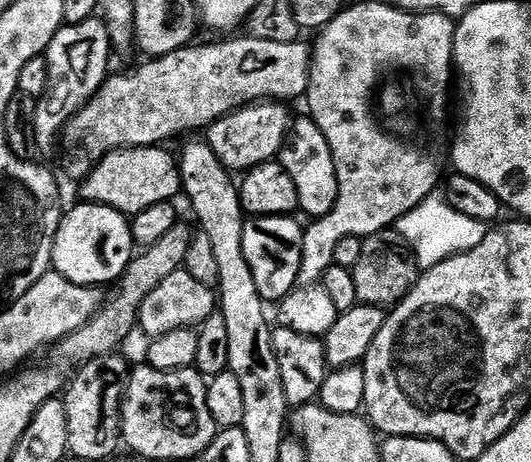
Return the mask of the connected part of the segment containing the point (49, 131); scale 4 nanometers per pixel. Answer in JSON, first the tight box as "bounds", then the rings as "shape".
{"bounds":[34,17,113,152],"shape":[[[100,17],[84,20],[80,24],[67,24],[61,27],[54,41],[50,41],[46,52],[48,89],[34,107],[34,142],[41,152],[57,150],[64,122],[104,84],[110,74],[108,58],[113,58],[113,55],[108,24]]]}

